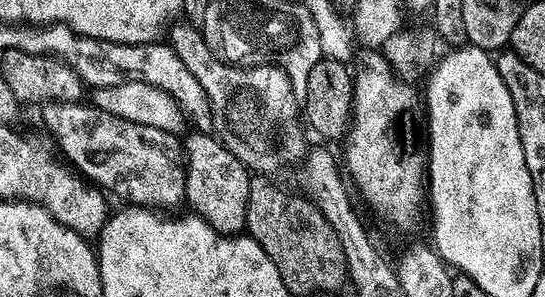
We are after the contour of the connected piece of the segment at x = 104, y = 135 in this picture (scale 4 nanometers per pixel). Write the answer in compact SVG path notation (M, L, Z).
M83 101L44 102L42 109L45 128L56 137L61 152L85 174L83 177L89 183L109 195L112 193L125 198L125 203L134 206L164 208L160 206L176 206L185 201L182 146L177 135L162 132L162 128L150 128L146 124L134 124L130 120L110 116L110 112L102 112L95 104L84 105Z

